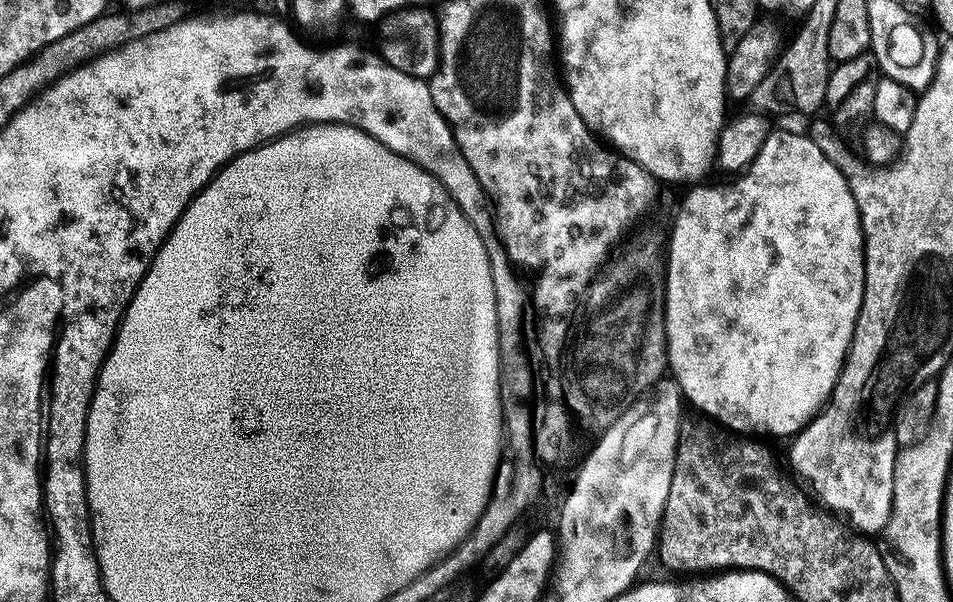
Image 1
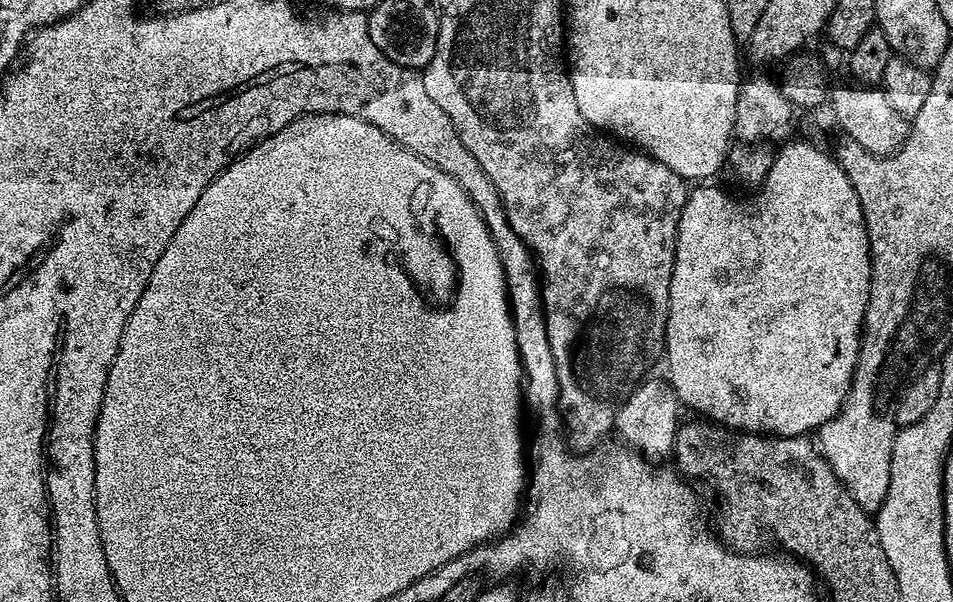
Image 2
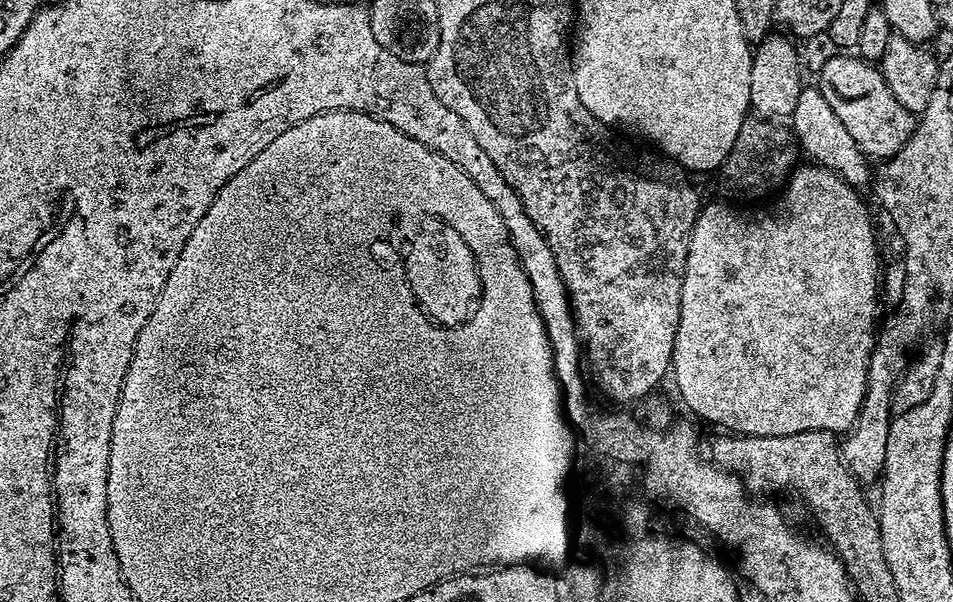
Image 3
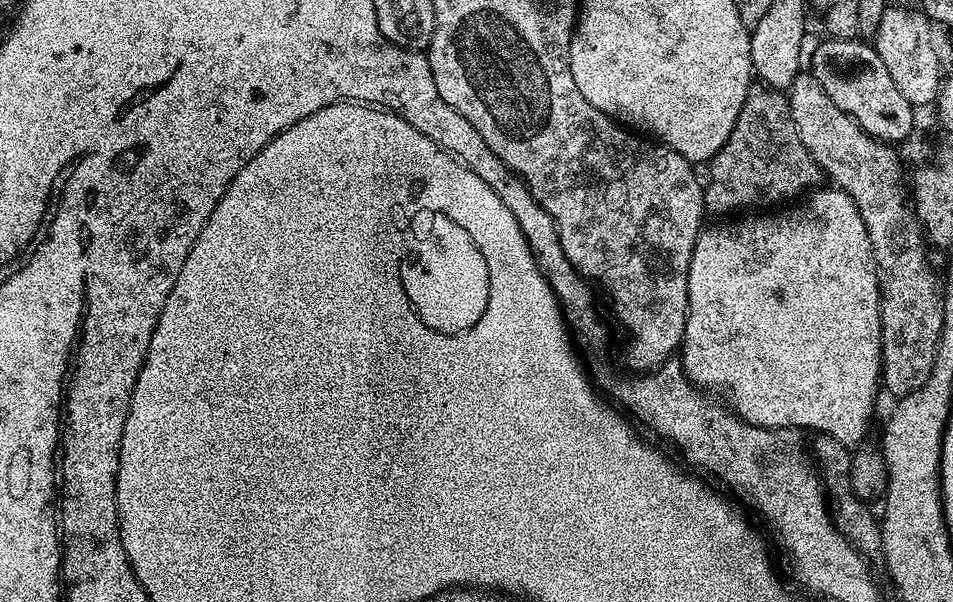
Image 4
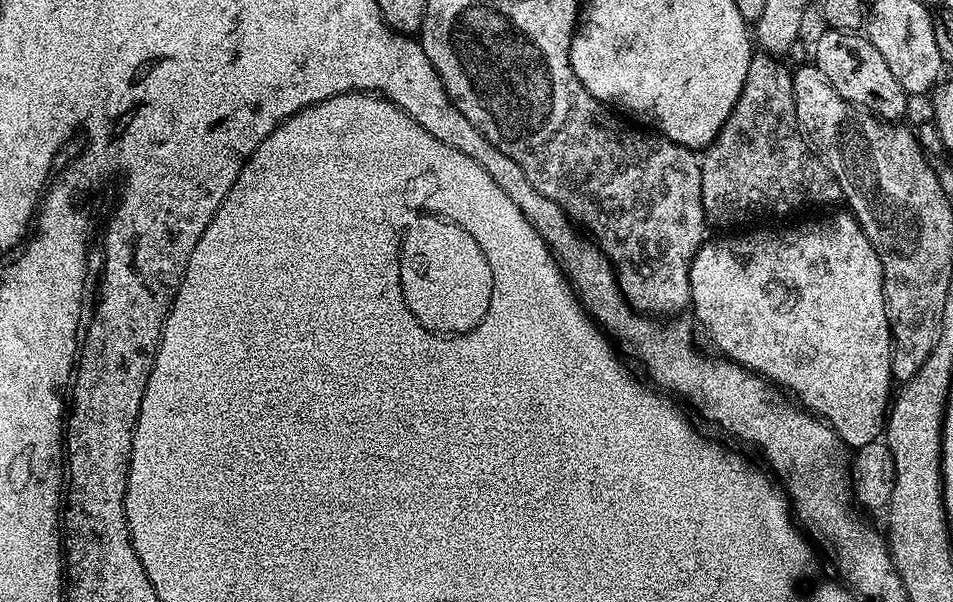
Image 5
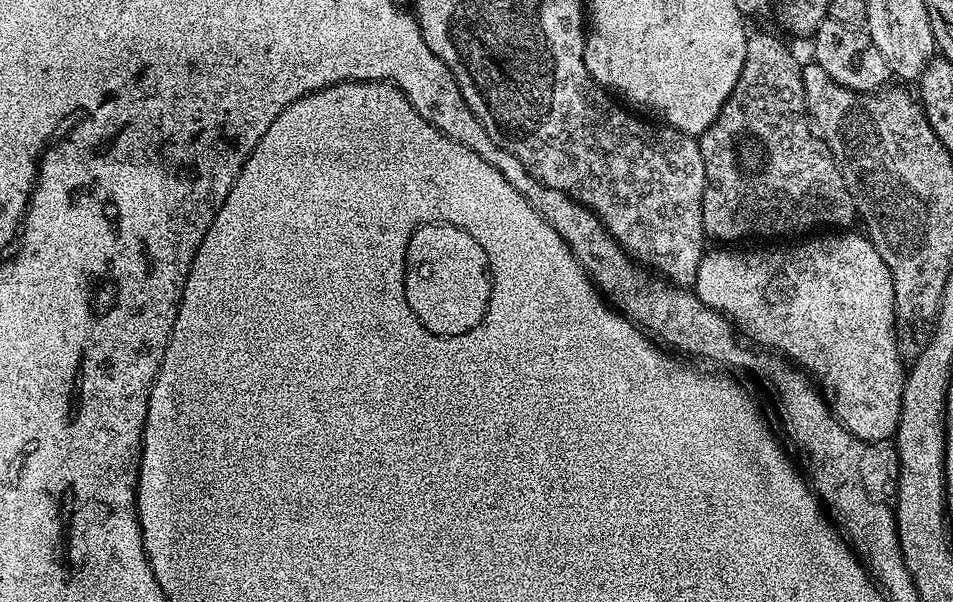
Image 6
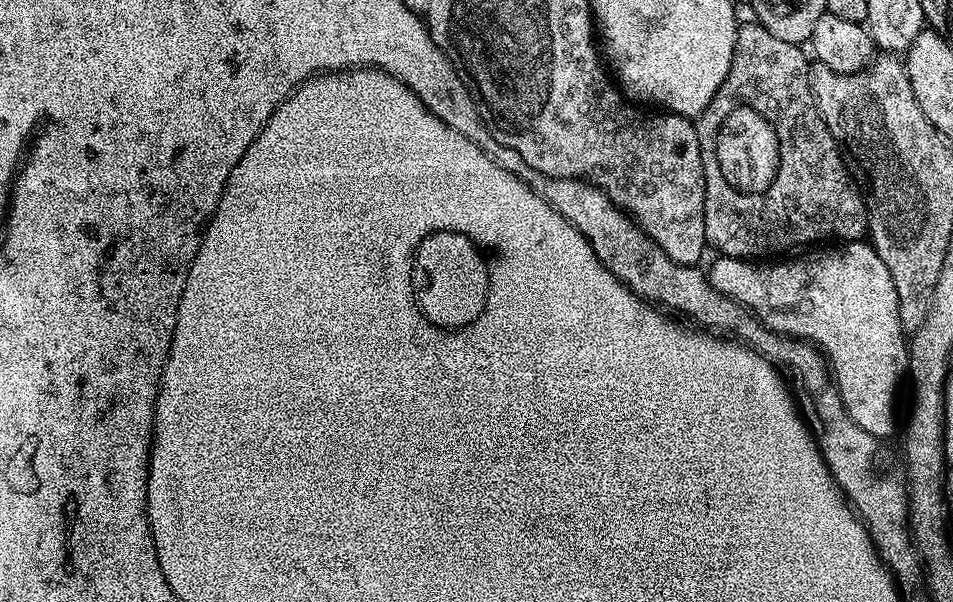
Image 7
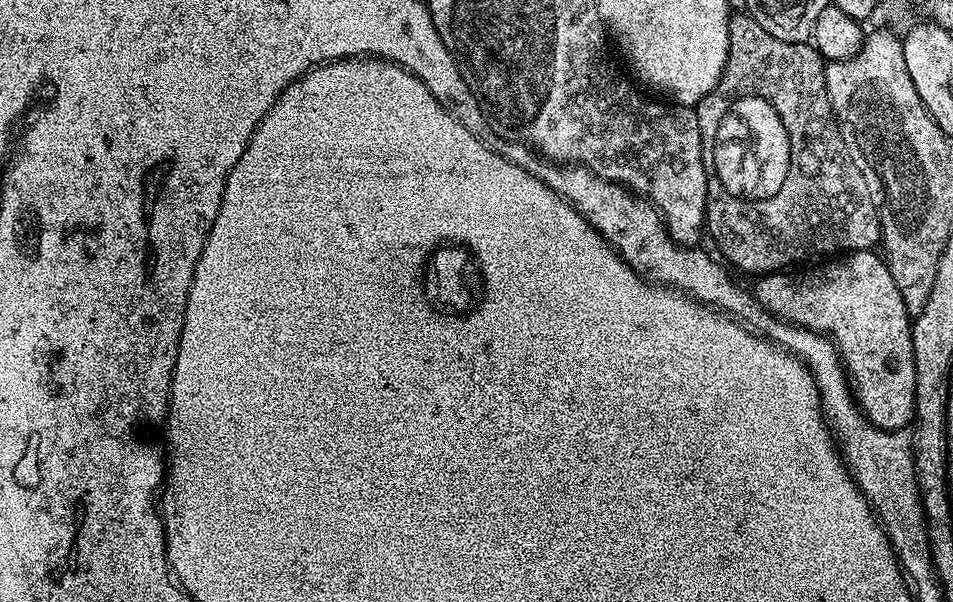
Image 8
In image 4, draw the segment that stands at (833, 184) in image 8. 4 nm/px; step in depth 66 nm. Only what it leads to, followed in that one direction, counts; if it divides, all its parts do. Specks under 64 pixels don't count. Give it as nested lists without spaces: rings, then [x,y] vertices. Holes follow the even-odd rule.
[[[756,86],[749,91],[726,146],[718,150],[706,171],[704,206],[709,213],[740,214],[743,208],[768,210],[771,204],[803,197],[822,180],[820,167],[810,158],[806,146],[802,146],[802,138],[798,138],[787,95],[767,86]]]

